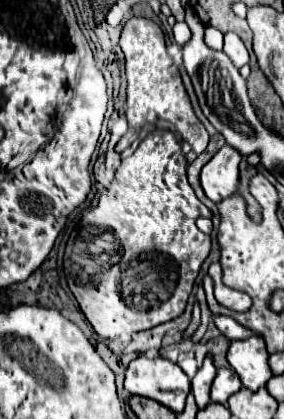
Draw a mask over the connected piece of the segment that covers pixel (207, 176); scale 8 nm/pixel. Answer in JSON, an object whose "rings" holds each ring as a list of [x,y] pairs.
{"rings":[[[225,145],[201,171],[201,185],[205,195],[219,203],[225,197],[237,193],[239,187],[239,163],[241,153],[237,149]]]}

